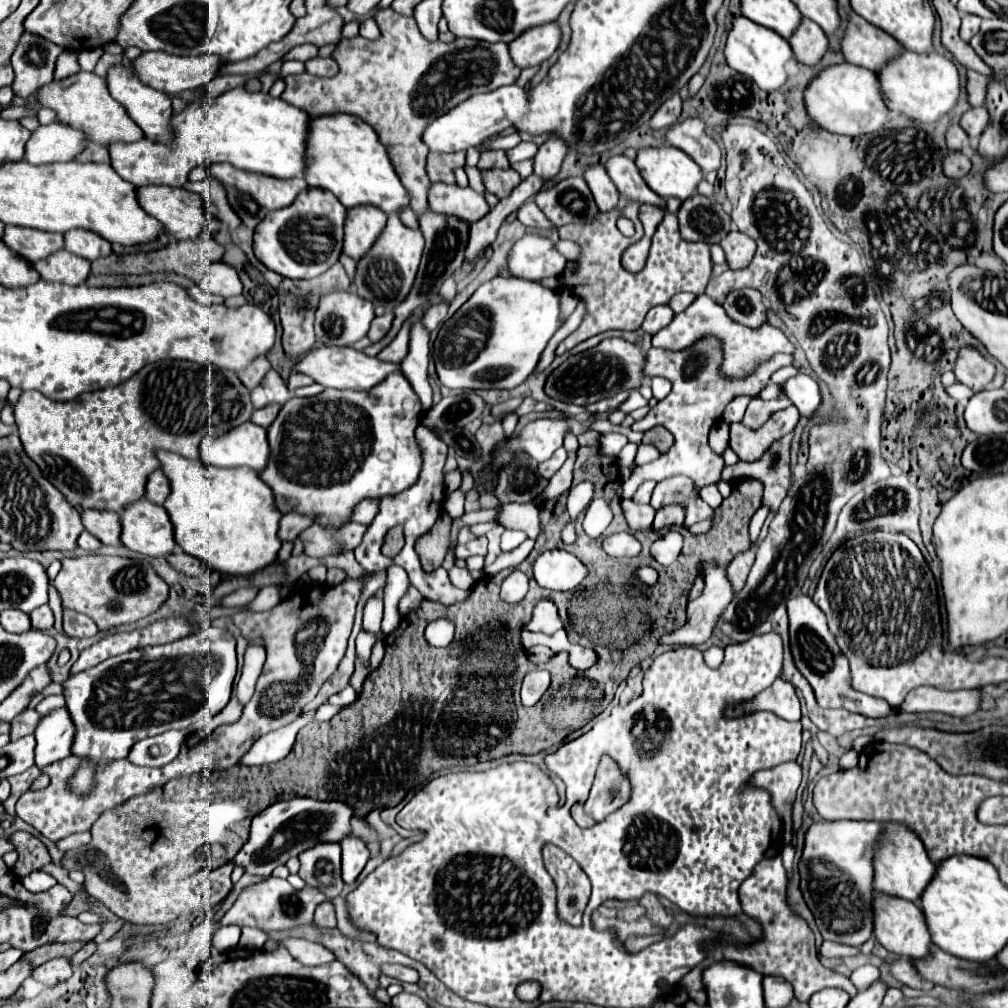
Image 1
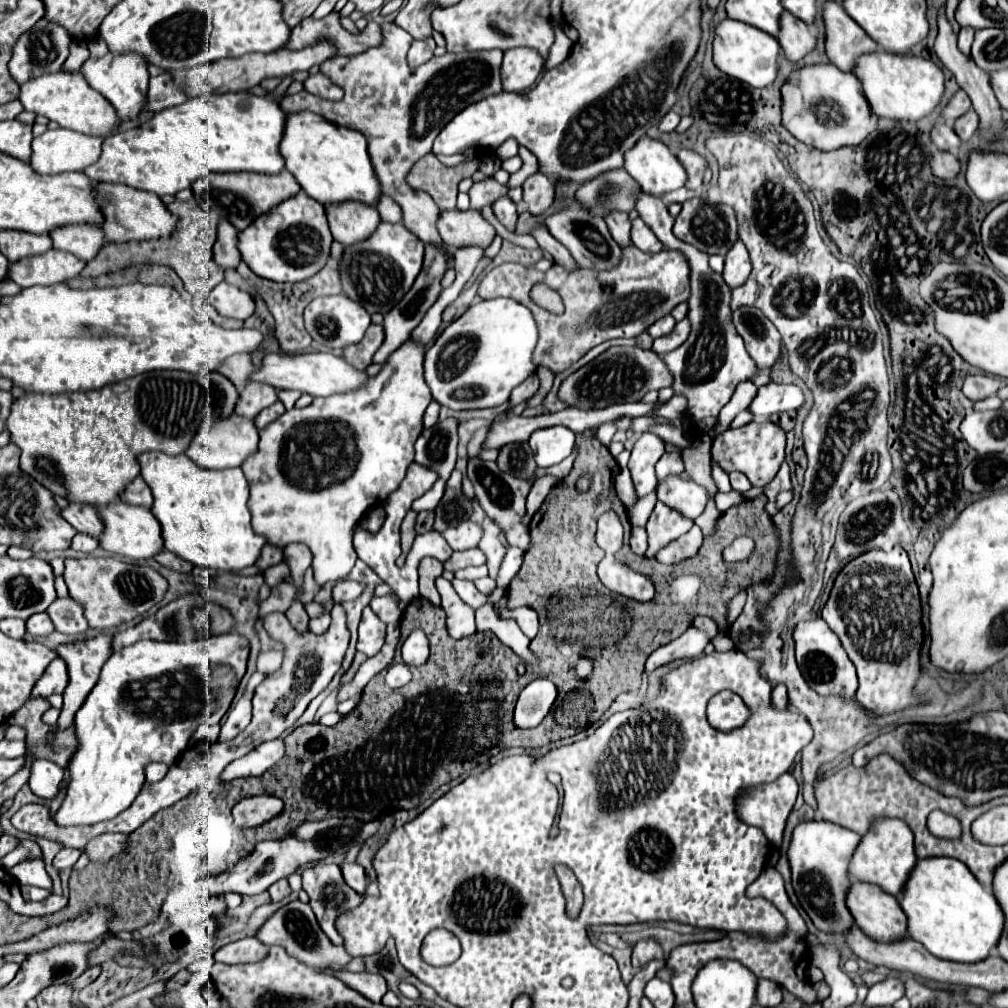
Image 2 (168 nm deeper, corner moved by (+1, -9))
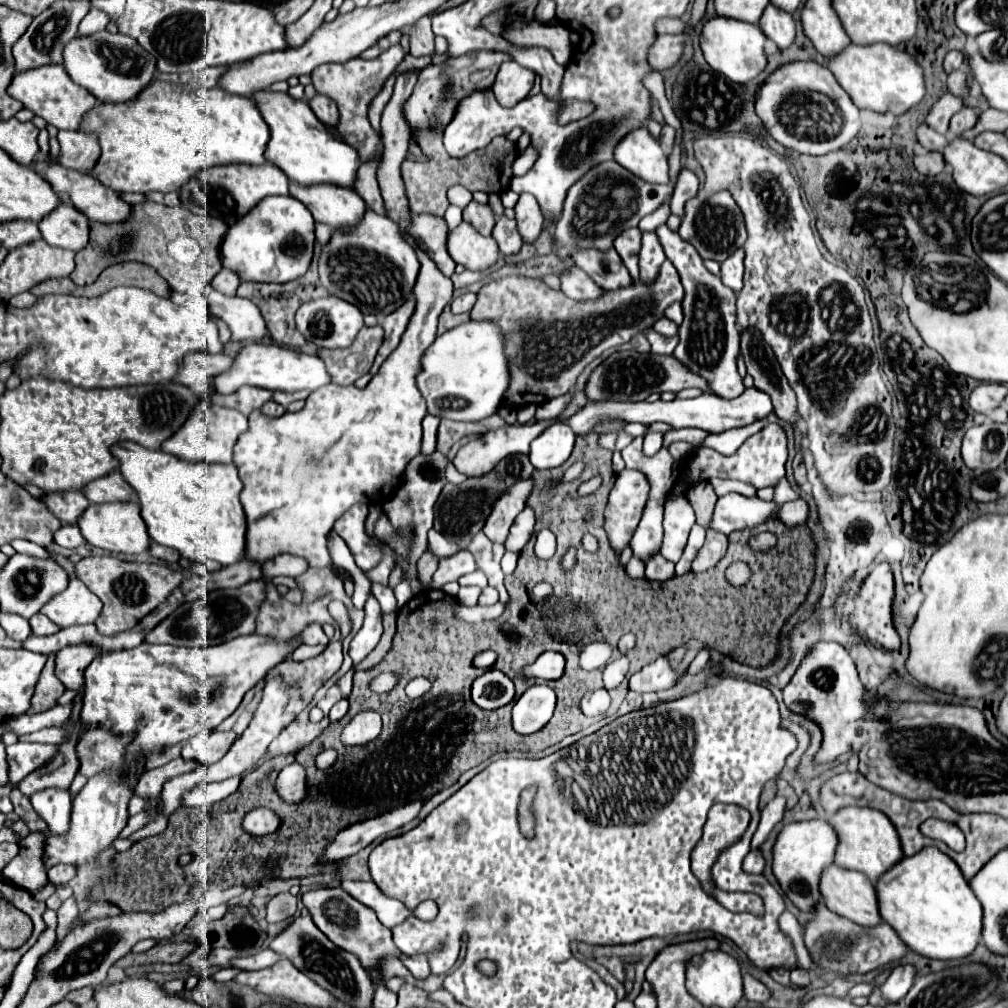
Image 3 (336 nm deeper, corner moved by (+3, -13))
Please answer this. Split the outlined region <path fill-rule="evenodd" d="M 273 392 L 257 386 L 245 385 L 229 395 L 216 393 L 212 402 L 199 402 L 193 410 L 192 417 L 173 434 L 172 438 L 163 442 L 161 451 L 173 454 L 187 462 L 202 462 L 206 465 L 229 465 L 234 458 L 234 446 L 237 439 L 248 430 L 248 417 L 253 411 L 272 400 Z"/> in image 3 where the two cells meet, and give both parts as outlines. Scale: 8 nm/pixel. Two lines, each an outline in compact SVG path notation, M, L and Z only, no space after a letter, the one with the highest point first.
M245 385L229 395L221 396L221 394L216 393L211 399L212 403L224 408L235 409L241 412L241 415L249 417L253 411L260 410L266 402L272 400L272 397L271 390Z
M199 402L193 410L192 417L163 442L161 451L173 454L187 462L202 462L206 465L229 465L234 458L234 446L237 439L248 430L248 417L235 409L224 408L212 402Z

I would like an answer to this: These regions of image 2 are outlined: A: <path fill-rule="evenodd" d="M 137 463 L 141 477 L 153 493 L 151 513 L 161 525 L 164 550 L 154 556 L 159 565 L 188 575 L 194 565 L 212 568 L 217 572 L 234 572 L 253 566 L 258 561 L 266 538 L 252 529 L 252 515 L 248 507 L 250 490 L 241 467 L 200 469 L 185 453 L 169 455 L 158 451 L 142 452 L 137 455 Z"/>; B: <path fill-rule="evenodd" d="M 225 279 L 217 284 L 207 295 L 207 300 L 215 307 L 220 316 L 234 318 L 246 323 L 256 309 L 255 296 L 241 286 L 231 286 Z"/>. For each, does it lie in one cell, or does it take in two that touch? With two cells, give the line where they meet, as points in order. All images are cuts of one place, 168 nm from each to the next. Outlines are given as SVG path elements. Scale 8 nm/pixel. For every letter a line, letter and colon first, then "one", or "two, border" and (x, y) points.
A: two, border (164, 549), (169, 549), (176, 555), (194, 564)
B: one

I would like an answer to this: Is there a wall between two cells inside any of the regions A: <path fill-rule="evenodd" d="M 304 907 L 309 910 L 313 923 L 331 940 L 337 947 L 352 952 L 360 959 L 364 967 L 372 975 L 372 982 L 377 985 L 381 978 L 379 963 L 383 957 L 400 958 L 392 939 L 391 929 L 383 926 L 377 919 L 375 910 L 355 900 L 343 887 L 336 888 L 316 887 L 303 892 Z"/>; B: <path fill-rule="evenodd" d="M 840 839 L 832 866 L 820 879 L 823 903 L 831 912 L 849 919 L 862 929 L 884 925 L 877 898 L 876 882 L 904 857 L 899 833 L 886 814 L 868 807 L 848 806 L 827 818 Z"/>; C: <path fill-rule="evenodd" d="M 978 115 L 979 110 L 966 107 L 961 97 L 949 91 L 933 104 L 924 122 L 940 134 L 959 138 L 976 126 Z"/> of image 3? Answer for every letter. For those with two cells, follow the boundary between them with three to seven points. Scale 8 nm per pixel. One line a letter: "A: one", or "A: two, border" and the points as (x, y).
A: one
B: two, border (834, 864), (862, 873), (874, 885)
C: two, border (966, 107), (962, 107), (950, 119), (947, 128), (948, 135)

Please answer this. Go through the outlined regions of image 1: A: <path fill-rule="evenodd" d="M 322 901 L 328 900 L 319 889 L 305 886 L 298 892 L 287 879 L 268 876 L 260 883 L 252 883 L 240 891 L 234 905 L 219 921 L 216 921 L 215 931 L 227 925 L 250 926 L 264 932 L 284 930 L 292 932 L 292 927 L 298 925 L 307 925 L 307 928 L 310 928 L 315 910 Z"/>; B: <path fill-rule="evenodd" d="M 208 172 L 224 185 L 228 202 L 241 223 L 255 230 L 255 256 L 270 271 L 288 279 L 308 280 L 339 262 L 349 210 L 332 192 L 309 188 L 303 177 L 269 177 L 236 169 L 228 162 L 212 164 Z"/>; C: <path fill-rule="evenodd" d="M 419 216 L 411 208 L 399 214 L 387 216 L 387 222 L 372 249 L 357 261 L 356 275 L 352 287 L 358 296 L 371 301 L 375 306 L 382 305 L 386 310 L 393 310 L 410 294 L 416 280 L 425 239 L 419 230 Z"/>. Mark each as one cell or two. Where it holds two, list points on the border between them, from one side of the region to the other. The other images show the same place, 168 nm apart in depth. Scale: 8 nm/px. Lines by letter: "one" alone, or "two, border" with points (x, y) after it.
A: one
B: two, border (308, 188), (288, 206), (271, 211), (255, 229)
C: two, border (399, 214), (398, 216), (404, 224), (418, 230)

